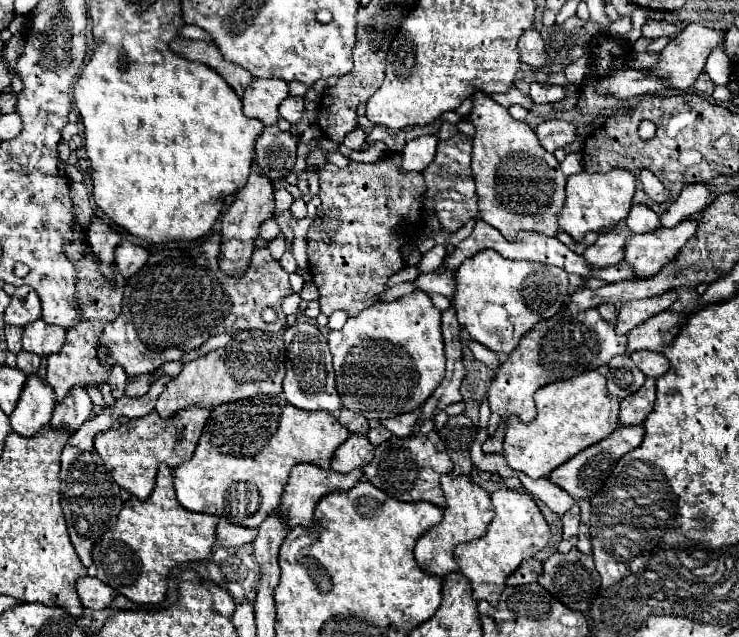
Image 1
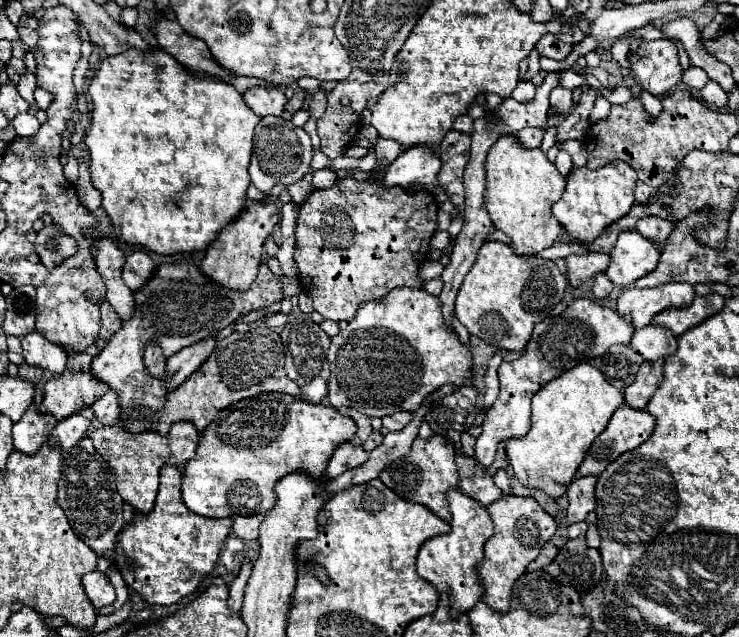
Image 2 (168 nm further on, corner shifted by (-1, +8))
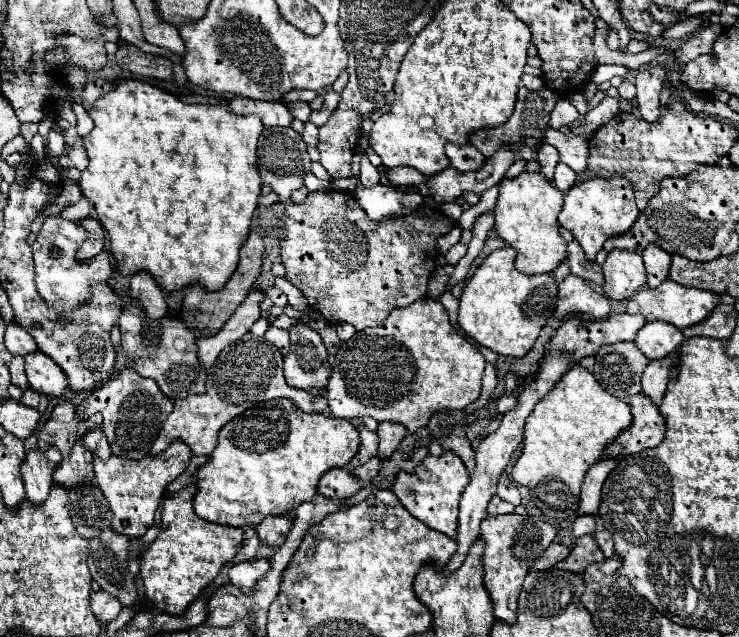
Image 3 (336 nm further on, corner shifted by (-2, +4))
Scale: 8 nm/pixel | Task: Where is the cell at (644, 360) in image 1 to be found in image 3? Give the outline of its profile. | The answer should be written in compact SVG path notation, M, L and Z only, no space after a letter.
M650 321L646 323L634 343L636 347L652 361L652 359L664 359L670 353L674 353L684 341L684 335L680 329L672 327L670 323L664 321Z

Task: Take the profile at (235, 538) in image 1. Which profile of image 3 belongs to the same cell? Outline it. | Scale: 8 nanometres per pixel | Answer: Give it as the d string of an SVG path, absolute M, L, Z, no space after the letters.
M276 515L276 517L266 517L254 529L256 529L260 541L264 541L270 547L280 547L286 541L290 527L292 527L292 517L288 519L284 515Z

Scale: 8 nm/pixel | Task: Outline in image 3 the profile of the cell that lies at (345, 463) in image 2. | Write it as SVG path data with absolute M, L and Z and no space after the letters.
M334 467L332 471L326 471L320 479L318 491L322 495L328 497L336 497L336 499L346 499L352 497L360 491L362 481L346 467Z

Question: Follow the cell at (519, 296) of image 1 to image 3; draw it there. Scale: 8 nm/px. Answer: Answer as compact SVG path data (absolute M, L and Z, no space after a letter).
M502 247L492 251L468 279L458 307L458 323L466 335L498 355L524 357L540 329L556 311L558 285L552 275L524 275L514 267L516 251Z

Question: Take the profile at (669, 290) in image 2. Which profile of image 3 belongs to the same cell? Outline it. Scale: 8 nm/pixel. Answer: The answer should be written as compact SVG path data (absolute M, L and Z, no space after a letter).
M666 279L656 289L642 287L636 295L632 295L632 299L626 305L626 311L628 313L642 313L648 321L660 319L660 321L672 323L678 329L684 329L684 327L690 327L690 325L700 323L702 319L706 319L718 303L720 303L720 299L712 291L700 291L696 287L684 287L684 285L678 285L670 279Z

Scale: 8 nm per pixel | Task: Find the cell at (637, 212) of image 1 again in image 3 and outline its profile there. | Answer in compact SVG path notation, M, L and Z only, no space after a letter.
M648 243L648 247L642 251L642 257L648 273L648 285L658 287L668 277L672 257L668 255L668 251L660 251L656 243Z

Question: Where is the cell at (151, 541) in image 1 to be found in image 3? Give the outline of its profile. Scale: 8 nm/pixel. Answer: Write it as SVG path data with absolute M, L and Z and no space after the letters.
M186 485L176 493L170 493L162 499L162 525L158 531L158 537L144 549L140 555L140 577L146 587L146 597L164 613L182 615L188 605L198 597L198 593L220 573L220 569L230 563L242 543L242 529L236 527L224 527L218 523L210 523L200 519L192 509L192 499L196 495L196 485Z

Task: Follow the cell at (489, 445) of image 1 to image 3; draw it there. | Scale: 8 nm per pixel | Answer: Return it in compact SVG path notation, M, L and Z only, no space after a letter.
M502 473L502 475L500 475L498 491L496 491L496 493L498 493L498 497L500 497L500 499L510 501L510 503L514 503L514 505L520 505L520 501L522 501L518 487L508 479L508 475L506 475L506 473Z

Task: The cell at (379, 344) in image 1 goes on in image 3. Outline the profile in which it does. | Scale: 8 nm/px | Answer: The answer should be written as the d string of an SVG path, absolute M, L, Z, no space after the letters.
M418 299L418 301L410 303L408 307L394 309L382 325L378 325L378 327L366 327L364 331L356 331L352 339L348 339L348 341L342 343L342 347L338 349L338 353L334 357L332 375L330 375L328 387L326 387L326 399L328 399L328 407L330 407L330 411L332 411L334 417L342 417L342 419L364 419L364 417L372 417L378 423L380 421L394 421L394 423L406 425L408 431L416 431L418 427L426 427L430 415L436 409L464 409L468 403L476 401L480 397L480 389L482 389L484 365L486 365L486 361L480 355L480 351L472 343L468 343L462 335L456 333L456 329L452 327L452 323L448 319L448 313L446 313L444 305L440 301L434 301L434 299Z

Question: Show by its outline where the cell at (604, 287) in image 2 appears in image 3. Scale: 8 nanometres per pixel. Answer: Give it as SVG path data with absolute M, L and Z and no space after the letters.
M562 229L562 237L564 241L568 243L568 263L570 263L570 271L598 287L604 285L604 273L602 273L602 267L598 263L592 263L586 259L582 247L576 243L576 239L572 237L570 231Z

